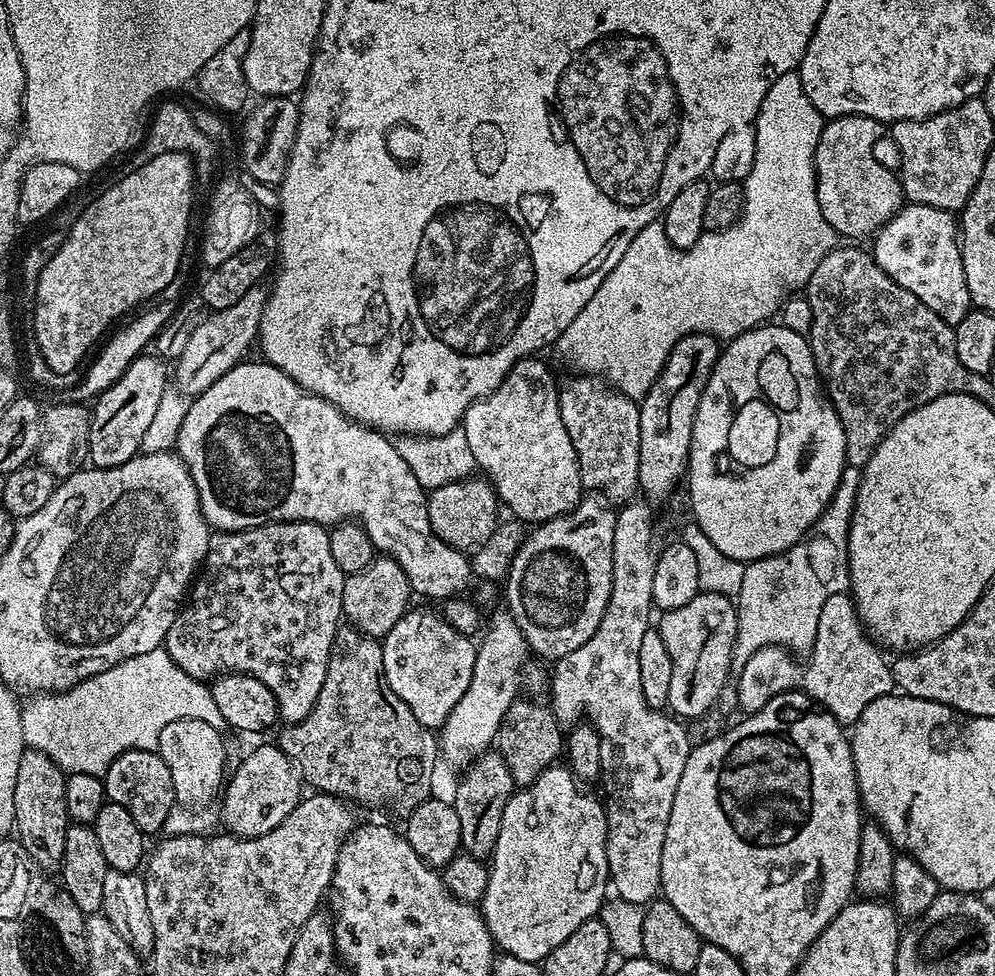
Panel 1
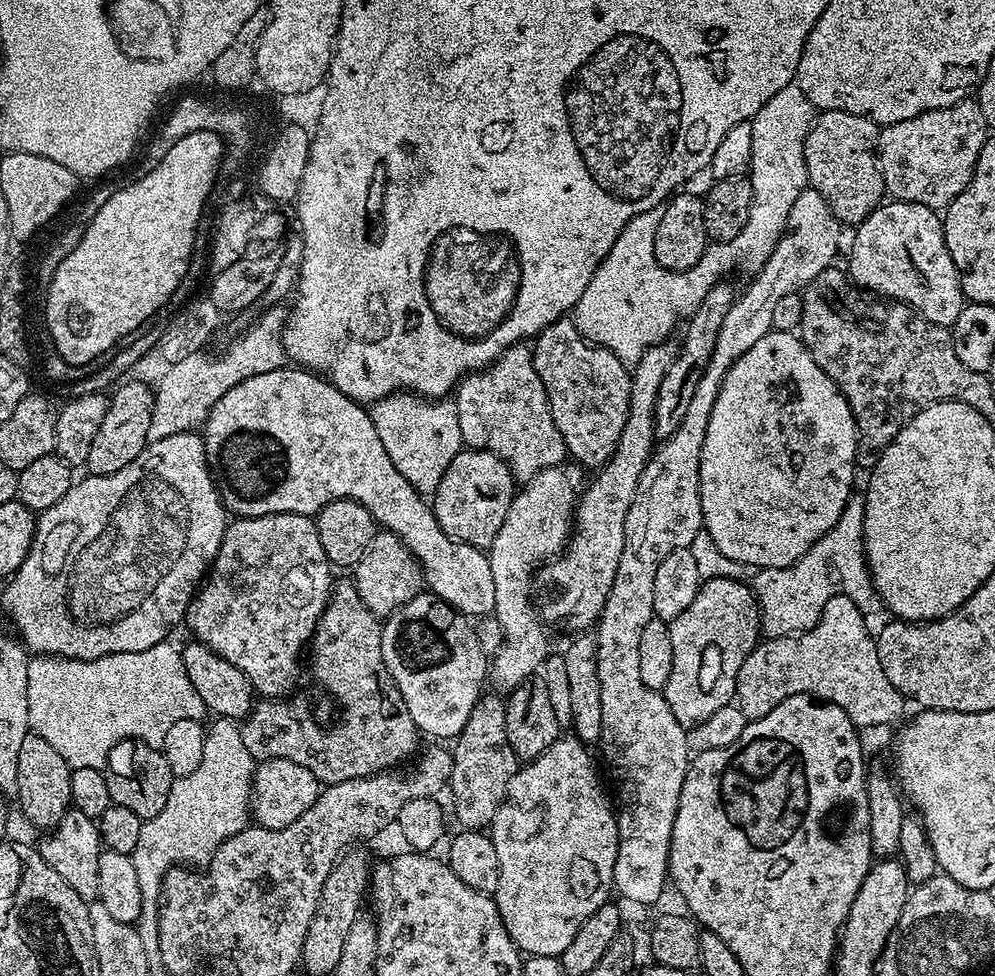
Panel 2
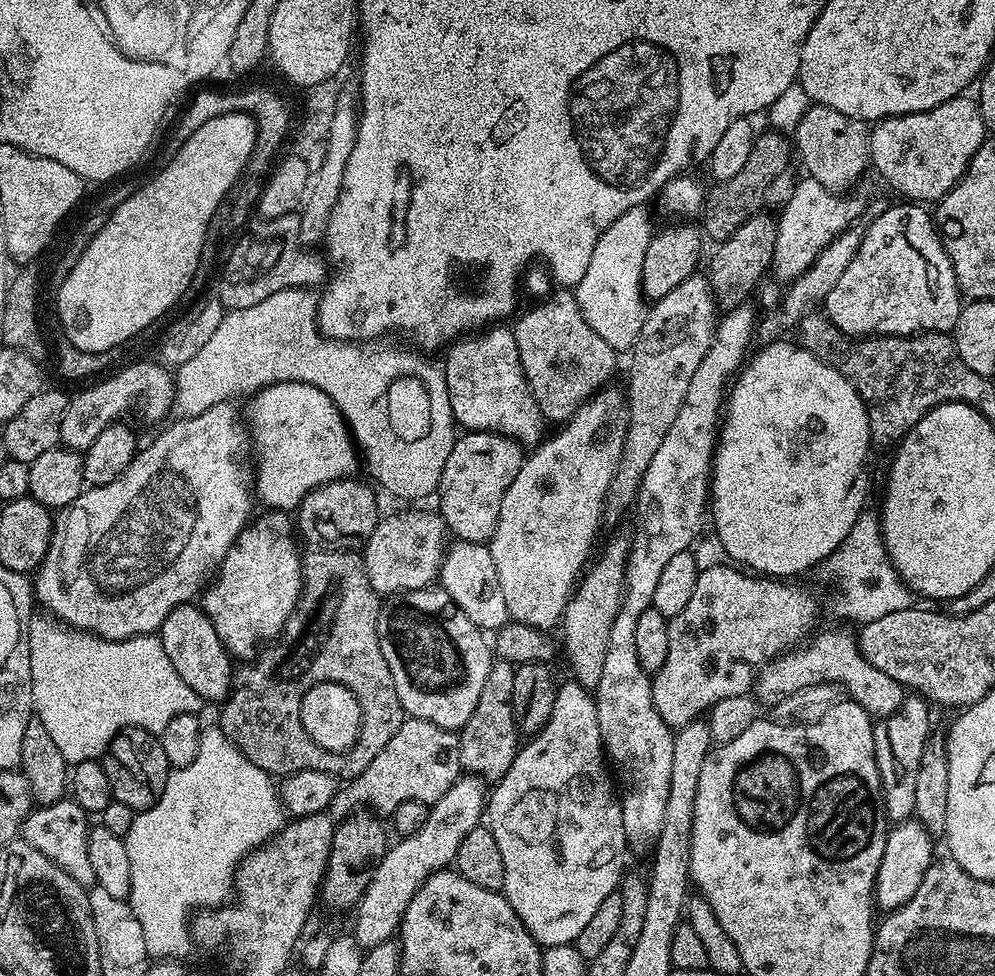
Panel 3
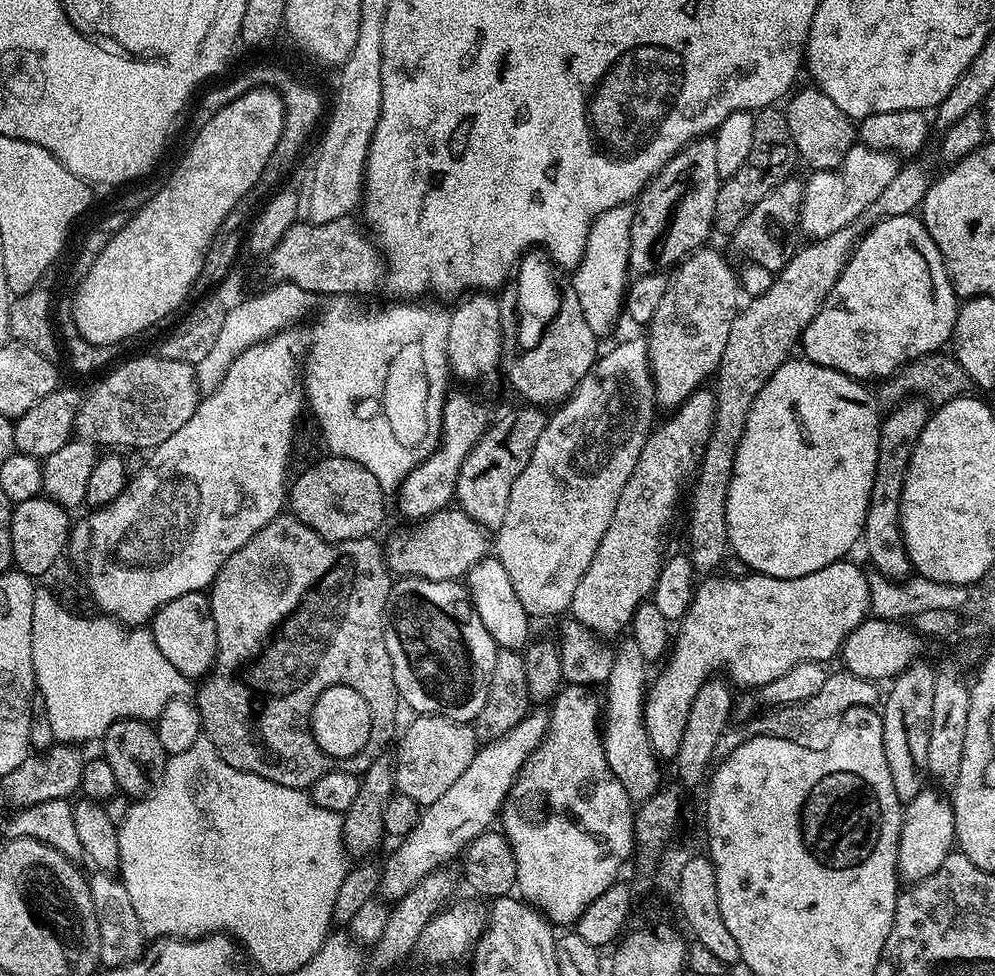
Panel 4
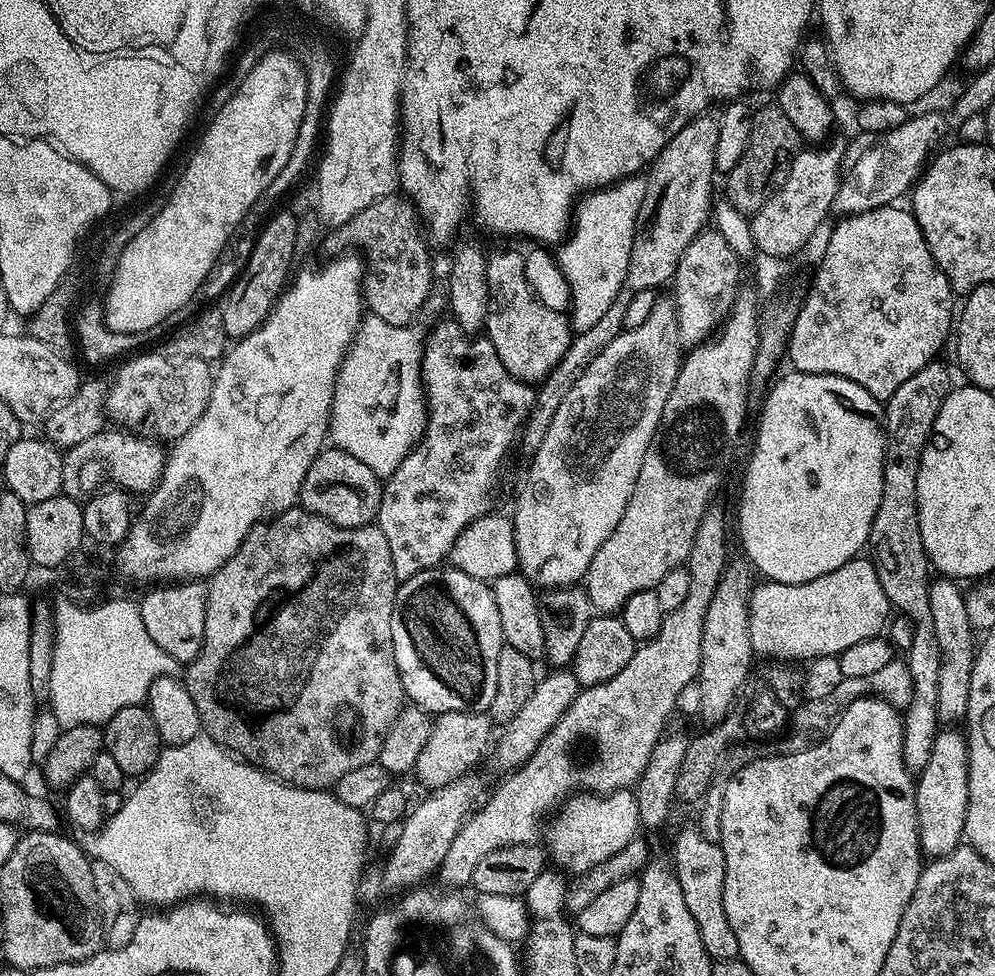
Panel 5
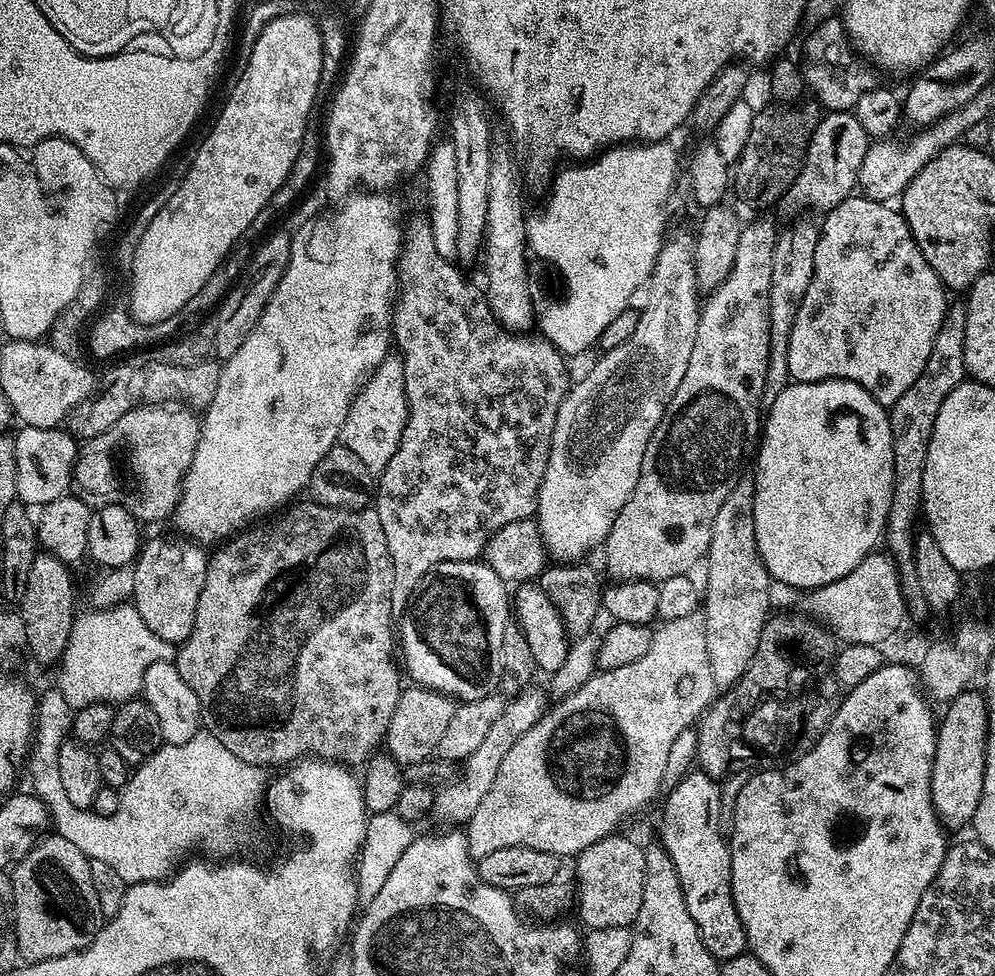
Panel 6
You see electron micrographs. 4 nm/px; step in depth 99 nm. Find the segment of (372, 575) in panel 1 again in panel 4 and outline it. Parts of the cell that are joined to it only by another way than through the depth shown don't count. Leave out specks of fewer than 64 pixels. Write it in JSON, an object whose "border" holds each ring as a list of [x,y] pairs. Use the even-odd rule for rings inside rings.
{"border":[[[456,506],[441,509],[409,528],[412,528],[409,532],[398,533],[386,544],[386,563],[400,578],[421,576],[431,580],[460,580],[490,552],[489,533]]]}

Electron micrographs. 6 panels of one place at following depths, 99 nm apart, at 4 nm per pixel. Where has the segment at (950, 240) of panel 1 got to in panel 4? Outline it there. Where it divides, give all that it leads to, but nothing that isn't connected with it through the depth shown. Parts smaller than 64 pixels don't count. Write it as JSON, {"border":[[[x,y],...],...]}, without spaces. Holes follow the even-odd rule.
{"border":[[[916,214],[886,218],[860,239],[838,282],[834,282],[834,290],[830,290],[826,302],[806,326],[802,337],[802,356],[854,380],[883,382],[895,376],[911,360],[939,353],[943,349],[940,347],[951,341],[957,307],[958,297],[952,288],[948,267],[934,238],[930,238],[924,221]]]}

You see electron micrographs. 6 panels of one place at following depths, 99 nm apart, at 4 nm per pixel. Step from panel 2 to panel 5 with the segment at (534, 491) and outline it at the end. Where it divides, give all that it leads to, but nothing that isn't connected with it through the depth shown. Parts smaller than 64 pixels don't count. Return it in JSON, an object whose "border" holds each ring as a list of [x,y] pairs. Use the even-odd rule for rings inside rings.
{"border":[[[660,298],[657,299],[650,318],[646,318],[642,326],[625,328],[623,332],[620,332],[618,338],[614,338],[614,342],[610,342],[610,346],[606,346],[606,350],[602,350],[602,354],[598,354],[598,358],[594,358],[590,366],[586,366],[582,378],[578,378],[578,382],[570,386],[570,394],[562,398],[562,406],[558,406],[557,412],[554,413],[554,422],[550,422],[550,430],[546,430],[538,450],[531,453],[532,465],[529,466],[528,473],[525,474],[524,481],[520,484],[520,493],[516,496],[516,509],[510,512],[510,519],[514,526],[518,571],[537,589],[566,588],[583,581],[590,562],[594,562],[594,554],[598,554],[598,546],[602,546],[602,542],[606,542],[606,538],[614,534],[614,526],[618,526],[618,521],[621,520],[622,513],[626,511],[626,506],[630,502],[630,494],[634,494],[634,482],[638,478],[638,470],[642,470],[642,458],[646,458],[646,450],[658,430],[662,410],[666,406],[666,398],[670,398],[670,390],[674,390],[674,382],[680,373],[681,363],[682,345],[678,334],[676,305],[671,299]]]}

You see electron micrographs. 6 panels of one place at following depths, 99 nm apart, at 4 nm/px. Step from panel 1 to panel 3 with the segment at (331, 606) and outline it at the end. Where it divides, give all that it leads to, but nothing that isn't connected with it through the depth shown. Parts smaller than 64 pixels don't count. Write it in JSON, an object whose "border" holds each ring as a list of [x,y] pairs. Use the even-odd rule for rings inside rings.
{"border":[[[268,510],[263,514],[265,516],[257,515],[240,531],[238,538],[234,538],[226,558],[220,563],[220,571],[202,596],[204,613],[210,618],[212,629],[218,634],[220,643],[233,658],[255,657],[261,645],[275,641],[284,631],[284,623],[296,609],[300,593],[304,590],[304,561],[302,548],[296,545],[298,532],[294,527],[293,517],[284,510]]]}

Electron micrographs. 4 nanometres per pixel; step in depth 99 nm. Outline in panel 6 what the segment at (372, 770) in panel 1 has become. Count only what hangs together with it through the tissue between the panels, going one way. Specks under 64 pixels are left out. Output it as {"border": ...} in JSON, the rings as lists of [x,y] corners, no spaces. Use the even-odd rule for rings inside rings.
{"border":[[[296,502],[291,506],[285,507],[279,515],[272,518],[277,518],[277,520],[269,519],[267,522],[257,523],[255,526],[249,527],[247,530],[231,537],[231,539],[221,543],[219,547],[215,549],[215,551],[217,550],[216,553],[213,551],[211,555],[209,555],[206,582],[202,586],[202,594],[198,598],[198,610],[194,614],[194,630],[190,630],[190,638],[186,638],[184,643],[179,645],[174,663],[178,674],[182,674],[186,686],[190,686],[190,690],[194,690],[194,694],[198,694],[203,731],[210,733],[214,738],[218,738],[218,742],[222,742],[222,746],[226,746],[226,750],[230,750],[230,754],[238,754],[238,758],[242,758],[242,762],[250,762],[251,764],[261,766],[269,766],[268,764],[291,766],[301,758],[312,757],[317,760],[330,760],[345,766],[360,766],[367,762],[377,749],[385,743],[387,727],[390,723],[390,718],[394,715],[395,707],[398,706],[399,696],[402,691],[402,683],[400,684],[401,669],[398,667],[397,657],[396,660],[392,657],[392,648],[394,652],[394,615],[391,612],[391,595],[394,566],[392,564],[392,558],[390,558],[386,534],[382,534],[382,522],[378,518],[375,507],[369,506],[356,510],[342,510],[341,508],[331,508],[325,504],[315,502],[307,502],[308,504],[300,503],[301,502]]]}

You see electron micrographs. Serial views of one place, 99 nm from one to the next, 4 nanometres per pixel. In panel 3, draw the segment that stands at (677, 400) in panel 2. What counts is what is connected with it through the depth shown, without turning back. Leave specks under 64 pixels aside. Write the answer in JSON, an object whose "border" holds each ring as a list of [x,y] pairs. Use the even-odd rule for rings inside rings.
{"border":[[[761,210],[751,216],[728,240],[721,240],[715,245],[716,253],[708,264],[706,275],[712,285],[712,293],[716,299],[717,309],[738,308],[749,299],[748,295],[757,291],[758,285],[769,275],[774,258],[774,242],[776,241],[775,215],[767,216]]]}

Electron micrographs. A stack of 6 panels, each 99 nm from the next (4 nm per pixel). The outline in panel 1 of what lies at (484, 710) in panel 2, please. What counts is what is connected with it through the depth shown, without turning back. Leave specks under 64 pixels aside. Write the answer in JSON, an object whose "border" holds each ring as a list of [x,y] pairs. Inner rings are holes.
{"border":[[[496,750],[483,752],[463,772],[464,777],[461,778],[454,797],[458,822],[462,825],[460,846],[465,853],[484,860],[491,857],[496,849],[498,830],[502,830],[502,810],[506,810],[506,802],[514,791],[512,775]]]}

